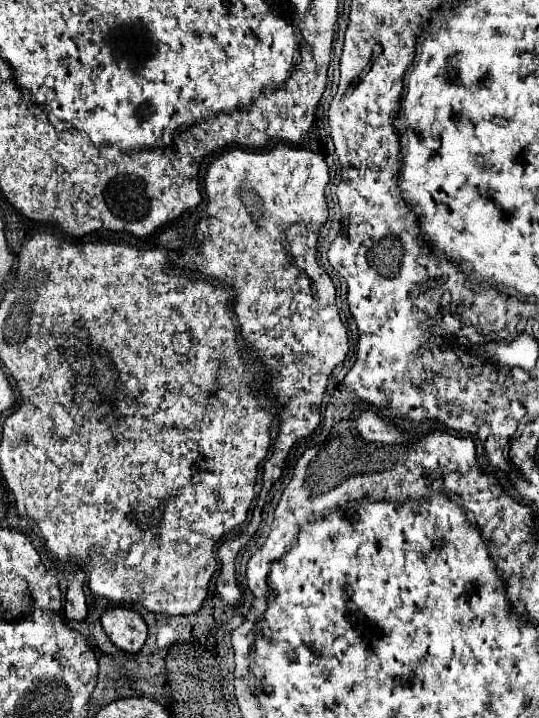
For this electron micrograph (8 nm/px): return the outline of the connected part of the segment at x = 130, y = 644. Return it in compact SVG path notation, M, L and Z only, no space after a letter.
M108 608L102 616L100 616L102 628L108 634L108 638L122 648L124 652L140 652L140 648L146 642L146 634L148 634L148 626L142 618L140 612L132 610L132 608Z

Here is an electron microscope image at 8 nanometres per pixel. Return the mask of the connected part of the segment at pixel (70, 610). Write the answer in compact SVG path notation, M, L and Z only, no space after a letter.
M76 568L74 578L68 584L64 614L70 622L82 622L86 618L86 612L88 612L88 606L86 606L86 596L84 596L84 572Z

